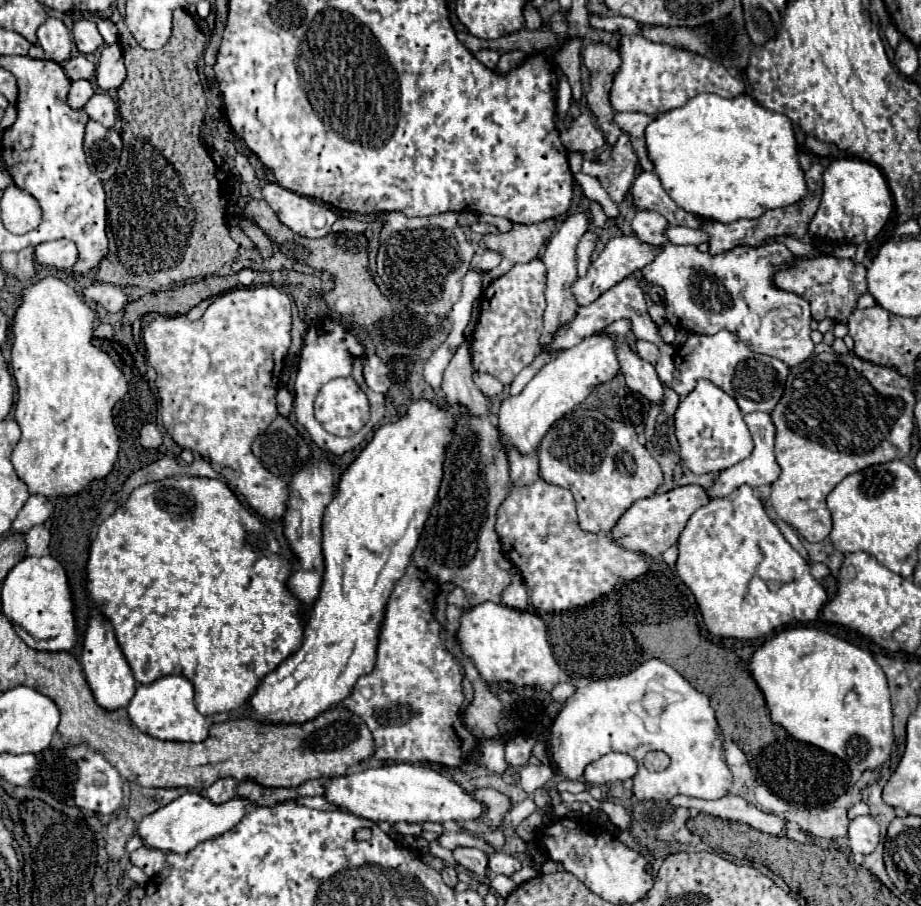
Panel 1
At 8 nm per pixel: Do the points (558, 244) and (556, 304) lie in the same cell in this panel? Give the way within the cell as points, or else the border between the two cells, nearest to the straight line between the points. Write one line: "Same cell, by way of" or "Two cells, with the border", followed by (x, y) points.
Same cell, by way of (558, 286)

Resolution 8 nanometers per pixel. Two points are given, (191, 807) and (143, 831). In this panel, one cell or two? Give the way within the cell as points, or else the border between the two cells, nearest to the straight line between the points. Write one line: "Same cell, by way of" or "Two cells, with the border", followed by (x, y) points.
Same cell, by way of (185, 804)

